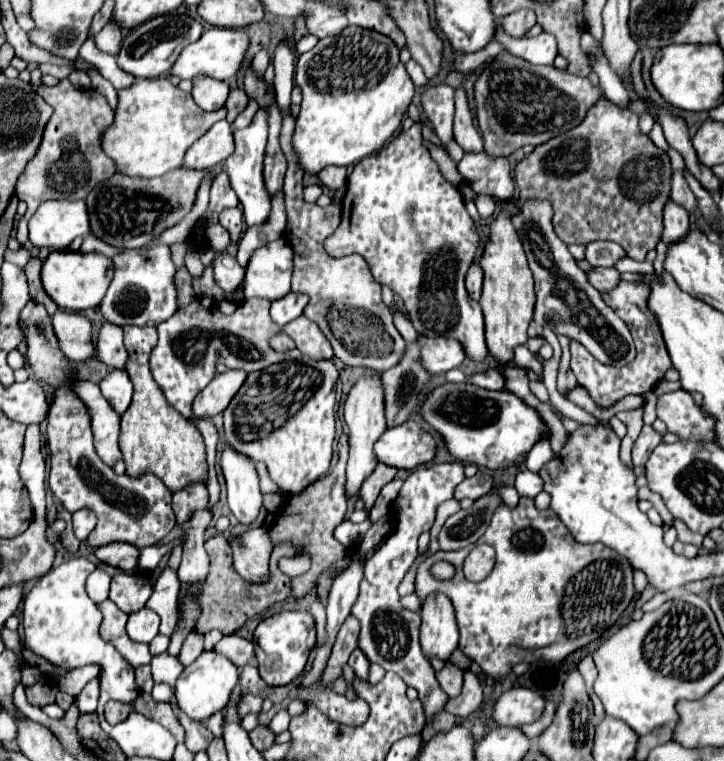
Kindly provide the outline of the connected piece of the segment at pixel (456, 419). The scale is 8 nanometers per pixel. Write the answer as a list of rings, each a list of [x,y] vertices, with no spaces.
[[[445,383],[425,395],[419,415],[443,437],[447,451],[461,463],[487,469],[517,467],[547,427],[535,409],[511,391],[489,391],[471,383]]]

